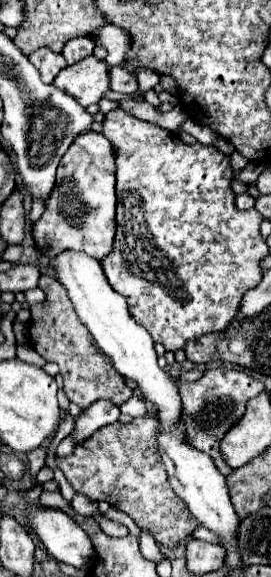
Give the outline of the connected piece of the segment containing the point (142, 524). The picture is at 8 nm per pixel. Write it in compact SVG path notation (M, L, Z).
M148 415L138 417L128 425L124 423L106 425L96 435L88 437L88 441L78 443L72 455L56 459L56 465L60 467L60 471L64 473L64 477L74 487L76 493L86 495L90 501L96 501L96 503L106 501L112 507L118 507L120 511L130 515L140 529L150 531L150 535L156 539L158 545L174 549L178 543L186 541L194 533L194 529L200 527L200 523L196 521L196 517L192 517L192 513L188 513L188 507L184 507L184 503L176 499L176 493L172 493L172 487L168 485L168 475L166 475L162 457L158 453L158 427L160 427L160 421Z

